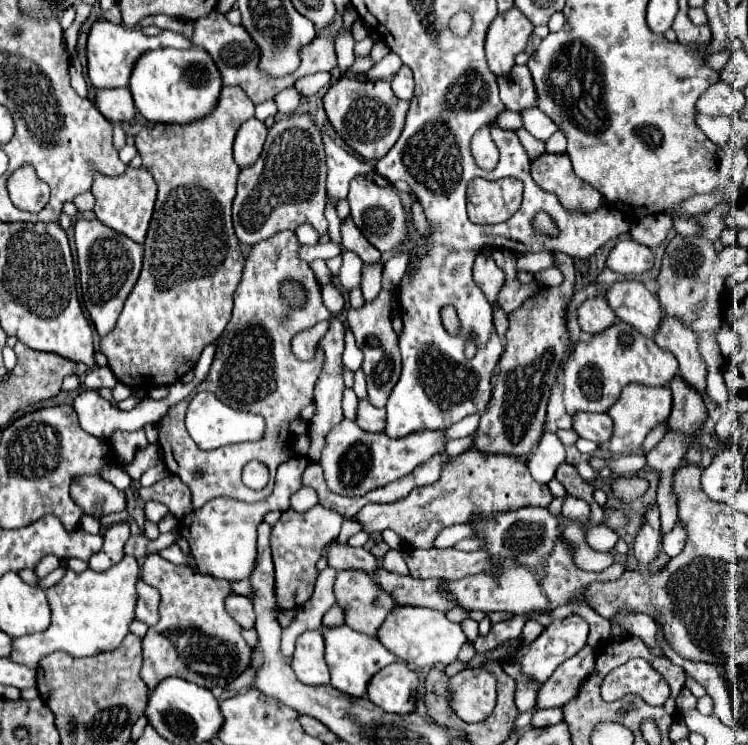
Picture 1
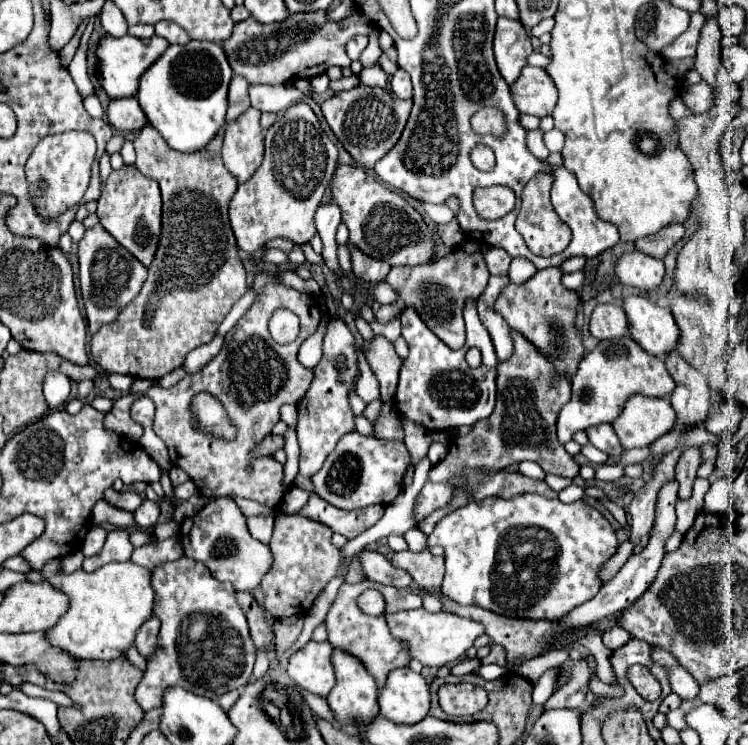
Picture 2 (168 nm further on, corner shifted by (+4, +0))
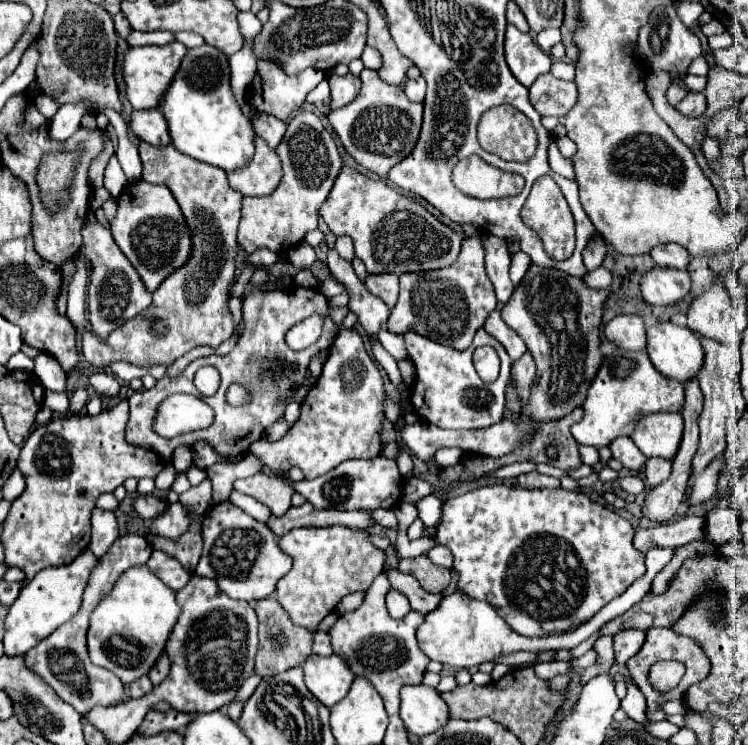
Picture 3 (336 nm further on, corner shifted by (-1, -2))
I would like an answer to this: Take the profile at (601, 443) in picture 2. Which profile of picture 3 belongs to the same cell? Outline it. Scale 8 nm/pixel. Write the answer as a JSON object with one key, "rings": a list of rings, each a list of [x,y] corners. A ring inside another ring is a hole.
{"rings":[[[617,437],[617,439],[613,439],[609,443],[609,449],[611,449],[613,457],[619,459],[623,463],[623,467],[629,469],[629,471],[639,471],[645,465],[645,461],[647,461],[647,457],[641,455],[641,451],[637,449],[637,445],[629,437]]]}

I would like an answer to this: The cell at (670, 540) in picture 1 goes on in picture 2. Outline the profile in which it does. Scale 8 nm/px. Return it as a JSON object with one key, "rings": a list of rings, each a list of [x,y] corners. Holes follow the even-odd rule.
{"rings":[[[696,479],[692,495],[688,499],[678,499],[676,501],[676,515],[678,515],[676,531],[680,531],[682,535],[688,533],[688,529],[692,527],[696,515],[702,511],[702,503],[704,503],[704,495],[706,495],[708,487],[710,487],[710,481]]]}

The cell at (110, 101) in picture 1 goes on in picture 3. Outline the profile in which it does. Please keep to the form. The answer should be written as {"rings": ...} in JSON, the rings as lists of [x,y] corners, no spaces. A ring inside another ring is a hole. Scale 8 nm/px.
{"rings":[[[143,109],[143,111],[131,111],[129,115],[129,129],[135,137],[149,141],[151,145],[167,145],[169,129],[165,127],[165,119],[159,109]]]}

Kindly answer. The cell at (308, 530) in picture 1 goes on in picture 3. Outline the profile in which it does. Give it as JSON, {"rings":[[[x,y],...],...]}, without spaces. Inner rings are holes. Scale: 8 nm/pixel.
{"rings":[[[303,527],[285,533],[277,543],[281,551],[293,557],[291,571],[277,583],[277,601],[295,625],[311,631],[315,631],[321,619],[335,609],[341,597],[365,591],[385,565],[385,553],[367,541],[367,531],[359,533],[345,527]]]}

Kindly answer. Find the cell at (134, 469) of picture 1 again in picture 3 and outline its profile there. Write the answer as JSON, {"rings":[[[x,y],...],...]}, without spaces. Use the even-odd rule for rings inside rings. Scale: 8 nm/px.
{"rings":[[[123,399],[99,415],[67,415],[37,427],[21,447],[19,471],[25,477],[25,491],[13,501],[3,523],[5,563],[21,567],[31,579],[47,567],[71,563],[89,545],[91,511],[101,493],[113,493],[125,479],[155,479],[161,459],[151,449],[125,441],[129,407]]]}

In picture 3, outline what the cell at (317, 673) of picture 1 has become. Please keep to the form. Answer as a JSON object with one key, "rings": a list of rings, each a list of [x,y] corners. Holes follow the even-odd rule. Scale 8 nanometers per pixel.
{"rings":[[[335,653],[321,657],[321,655],[309,655],[309,659],[303,663],[305,673],[305,685],[307,689],[325,705],[331,707],[337,701],[341,701],[353,681],[353,673],[349,671],[349,665]]]}

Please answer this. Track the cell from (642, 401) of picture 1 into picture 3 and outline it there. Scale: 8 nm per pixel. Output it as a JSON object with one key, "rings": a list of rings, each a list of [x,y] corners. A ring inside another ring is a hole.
{"rings":[[[649,413],[643,415],[635,431],[629,435],[645,457],[673,459],[683,433],[683,419],[679,413]]]}

